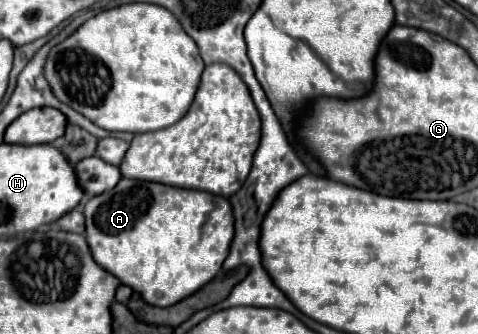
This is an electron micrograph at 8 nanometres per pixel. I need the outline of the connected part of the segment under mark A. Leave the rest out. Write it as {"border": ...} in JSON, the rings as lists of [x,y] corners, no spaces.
{"border":[[[120,179],[114,189],[88,199],[82,213],[86,217],[84,237],[94,261],[156,307],[170,307],[204,287],[220,271],[234,235],[232,207],[226,197],[148,181]]]}

